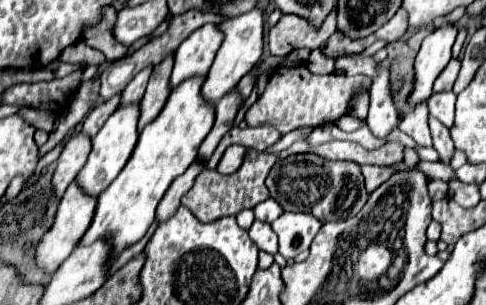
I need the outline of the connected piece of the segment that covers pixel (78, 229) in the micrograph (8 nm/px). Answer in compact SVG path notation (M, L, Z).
M76 180L68 186L68 190L64 192L62 196L62 202L58 206L58 212L56 212L56 220L54 220L54 226L50 228L50 232L44 234L38 250L36 250L36 262L42 270L46 272L56 272L58 266L70 256L70 252L78 246L82 234L88 230L88 226L92 224L92 218L94 218L94 210L96 210L96 196L90 196L86 194L78 184Z

